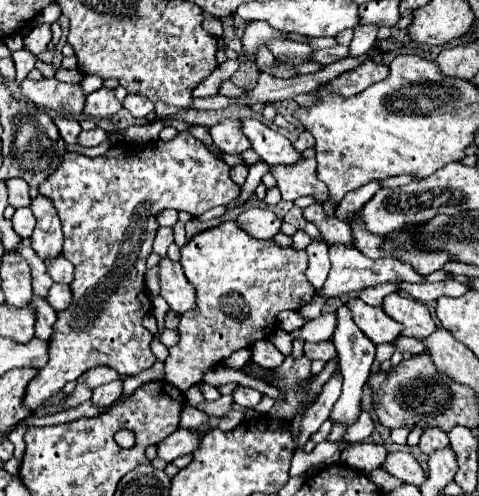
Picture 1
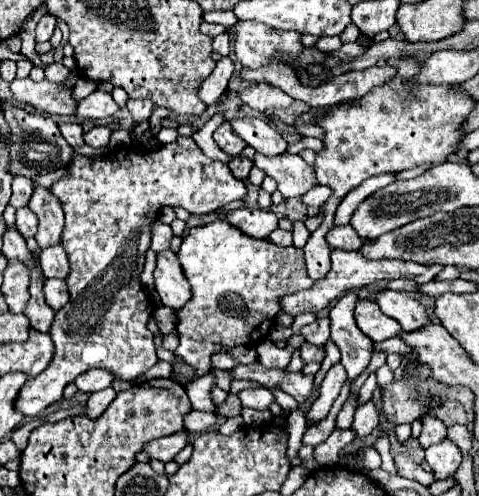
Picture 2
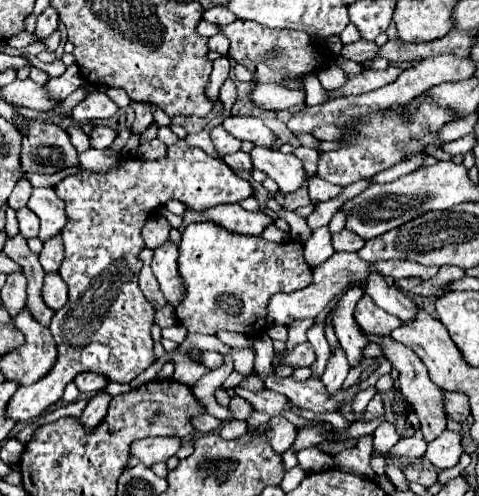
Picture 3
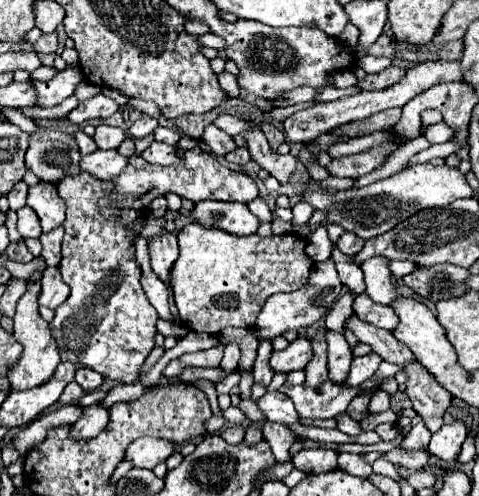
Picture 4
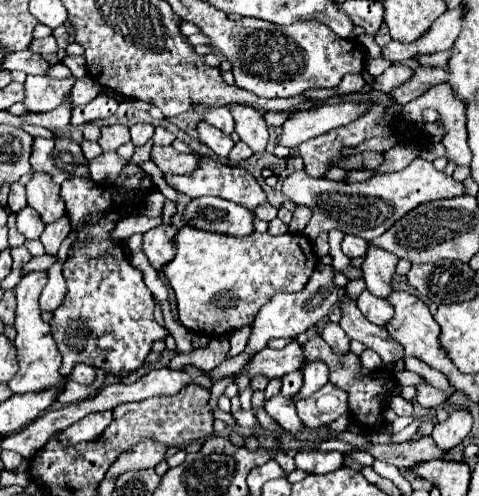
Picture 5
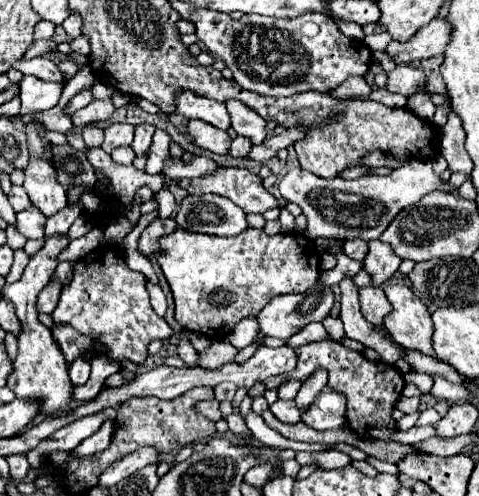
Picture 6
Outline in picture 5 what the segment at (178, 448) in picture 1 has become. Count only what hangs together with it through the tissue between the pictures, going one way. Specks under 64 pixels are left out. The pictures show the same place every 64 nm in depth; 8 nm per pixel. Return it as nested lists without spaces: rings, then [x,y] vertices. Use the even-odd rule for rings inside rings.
[[[142,440],[140,444],[136,444],[132,450],[120,454],[120,458],[108,468],[106,478],[120,478],[122,474],[130,472],[130,470],[142,470],[142,468],[154,468],[160,460],[164,460],[168,448],[164,448],[164,444],[160,442],[152,442],[152,440]]]

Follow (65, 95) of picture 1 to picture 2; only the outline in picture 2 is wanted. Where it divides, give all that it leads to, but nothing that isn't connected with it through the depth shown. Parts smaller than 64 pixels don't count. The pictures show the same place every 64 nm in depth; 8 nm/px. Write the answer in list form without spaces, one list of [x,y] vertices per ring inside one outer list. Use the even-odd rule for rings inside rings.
[[[30,78],[14,80],[10,84],[10,92],[12,92],[12,100],[30,104],[46,114],[74,116],[76,112],[76,102],[72,100],[72,92],[66,92],[48,80],[42,82],[34,82]]]

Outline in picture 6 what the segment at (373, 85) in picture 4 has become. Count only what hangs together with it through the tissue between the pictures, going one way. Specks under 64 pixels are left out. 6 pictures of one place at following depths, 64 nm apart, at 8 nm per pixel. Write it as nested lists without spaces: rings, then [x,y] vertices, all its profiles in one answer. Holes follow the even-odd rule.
[[[398,66],[394,72],[388,74],[388,84],[386,88],[390,92],[402,94],[402,96],[412,96],[418,92],[420,86],[424,86],[426,74],[422,68],[412,68],[412,66]]]

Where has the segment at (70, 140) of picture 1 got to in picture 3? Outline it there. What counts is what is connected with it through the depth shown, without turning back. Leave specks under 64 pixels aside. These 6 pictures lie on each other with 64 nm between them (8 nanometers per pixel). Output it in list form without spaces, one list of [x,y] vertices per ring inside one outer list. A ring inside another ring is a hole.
[[[72,126],[72,128],[68,128],[68,134],[70,134],[70,140],[72,140],[72,144],[74,144],[74,148],[76,148],[78,152],[86,152],[86,150],[90,150],[88,134],[82,132],[80,126]]]

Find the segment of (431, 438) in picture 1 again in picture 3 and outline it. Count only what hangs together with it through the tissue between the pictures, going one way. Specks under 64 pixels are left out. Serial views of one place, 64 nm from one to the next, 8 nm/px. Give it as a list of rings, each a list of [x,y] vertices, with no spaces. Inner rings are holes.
[[[368,336],[370,342],[378,344],[382,348],[382,356],[402,374],[400,378],[400,392],[404,394],[404,398],[408,400],[408,404],[412,406],[412,410],[418,414],[420,418],[420,428],[424,432],[426,442],[438,438],[444,428],[446,428],[446,412],[444,412],[444,390],[436,384],[432,384],[432,378],[428,376],[428,370],[424,368],[424,364],[420,364],[420,358],[404,344],[400,344],[398,340],[394,340],[392,336]]]

